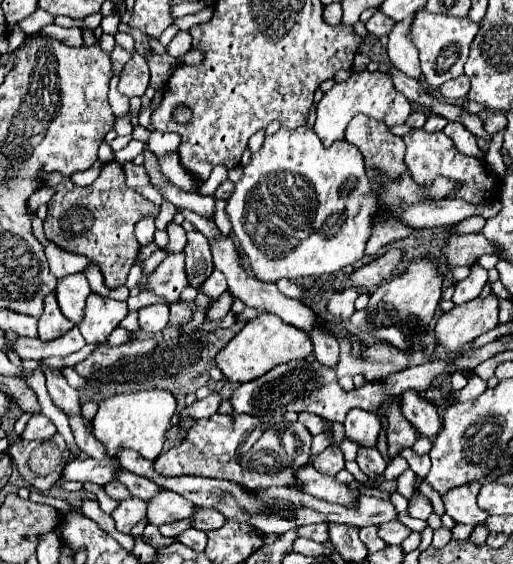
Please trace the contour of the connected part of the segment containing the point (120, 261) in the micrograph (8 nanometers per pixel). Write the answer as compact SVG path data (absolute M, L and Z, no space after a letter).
M118 161L106 163L98 179L88 187L78 187L68 177L60 177L60 173L52 173L46 185L56 187L56 195L48 203L48 215L44 219L48 241L64 251L86 255L102 271L106 287L122 287L140 249L140 243L134 237L134 225L146 215L156 217L158 207L126 185Z

